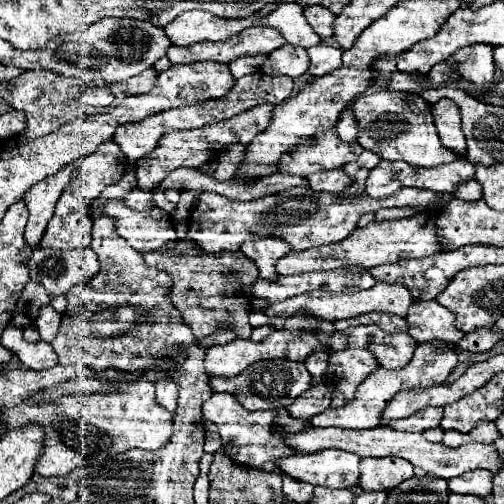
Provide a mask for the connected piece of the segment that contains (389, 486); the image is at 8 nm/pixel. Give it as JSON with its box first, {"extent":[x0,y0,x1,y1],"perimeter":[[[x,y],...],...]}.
{"extent":[361,458,413,490],"perimeter":[[[361,458],[361,490],[393,490],[399,482],[413,476],[413,466],[401,458]]]}

